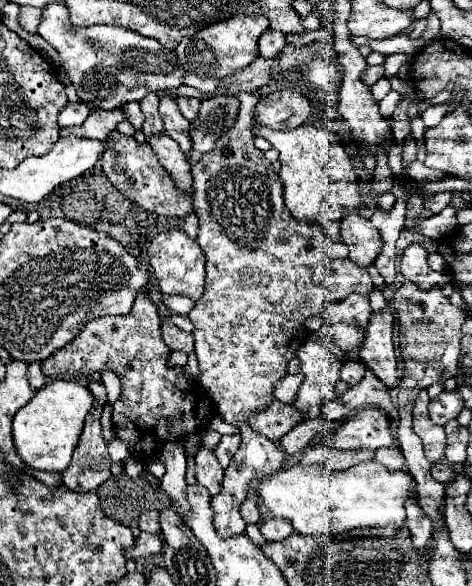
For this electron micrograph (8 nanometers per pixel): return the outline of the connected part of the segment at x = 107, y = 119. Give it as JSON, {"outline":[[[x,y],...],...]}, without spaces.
{"outline":[[[97,110],[91,114],[81,126],[73,128],[61,128],[59,136],[79,136],[79,138],[89,138],[89,140],[105,140],[111,130],[115,130],[115,124],[125,120],[119,110]]]}

